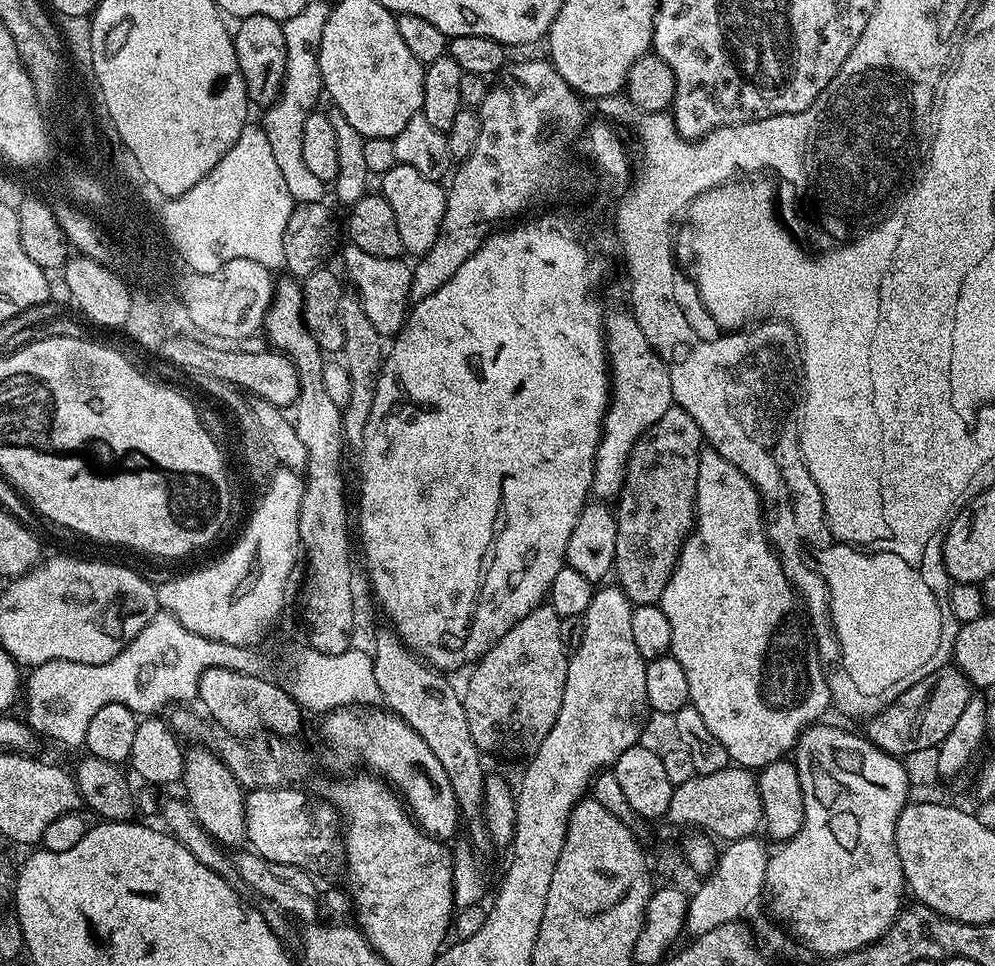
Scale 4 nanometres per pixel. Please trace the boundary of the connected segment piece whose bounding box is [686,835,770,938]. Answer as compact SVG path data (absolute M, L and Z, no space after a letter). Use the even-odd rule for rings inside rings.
M759 835L747 836L731 841L728 848L716 857L716 867L699 882L700 889L691 893L688 901L688 923L686 932L695 938L714 930L723 924L730 924L741 919L740 916L756 899L761 899L765 891L764 879L770 857L770 848L760 841Z

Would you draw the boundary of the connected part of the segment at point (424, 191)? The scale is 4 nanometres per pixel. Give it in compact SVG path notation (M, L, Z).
M398 163L382 177L382 184L382 194L386 202L390 202L390 210L394 210L394 222L398 222L398 236L402 238L405 253L412 258L425 256L430 246L434 246L446 214L448 194L445 185L426 178L426 174L414 170L414 166Z

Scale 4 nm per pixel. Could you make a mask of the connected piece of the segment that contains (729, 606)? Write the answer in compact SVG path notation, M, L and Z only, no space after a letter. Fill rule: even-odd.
M715 450L701 451L698 462L698 486L696 487L696 523L692 526L692 532L684 542L684 548L680 552L680 557L676 563L676 569L672 571L670 582L666 582L666 590L662 594L659 606L666 614L666 619L670 621L670 642L672 643L671 656L682 666L682 671L686 673L686 682L690 686L688 699L691 707L702 714L706 726L726 746L726 754L733 765L747 768L749 770L759 770L768 764L774 764L785 759L784 756L793 751L796 741L804 733L804 729L811 728L813 724L821 719L820 716L832 704L832 695L828 689L828 677L822 657L816 650L816 641L812 639L812 633L808 627L805 613L800 613L802 601L795 588L786 578L786 574L780 565L780 557L772 545L769 533L764 533L764 512L760 509L762 497L757 492L756 487L722 454Z

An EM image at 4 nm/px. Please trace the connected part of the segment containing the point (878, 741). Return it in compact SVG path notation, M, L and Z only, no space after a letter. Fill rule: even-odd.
M945 666L914 685L897 691L895 698L867 721L868 739L876 748L897 758L911 752L935 749L958 721L962 710L974 695L974 689L955 666ZM904 691L904 692L903 692Z

